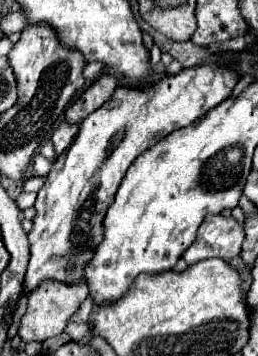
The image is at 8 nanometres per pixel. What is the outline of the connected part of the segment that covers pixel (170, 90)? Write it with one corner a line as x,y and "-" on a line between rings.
229,58
203,62
183,68
179,74
165,76
151,86
121,86
105,106
89,114
67,154
63,152
57,158
51,176
47,174
45,184
37,194
37,214
33,218
33,228
27,234
31,258
23,280
23,292
33,292
43,280
65,284
83,282
85,266
103,240
103,218
107,208
133,160
173,130
189,126
205,116
207,110
227,100
237,82
239,72
229,66

